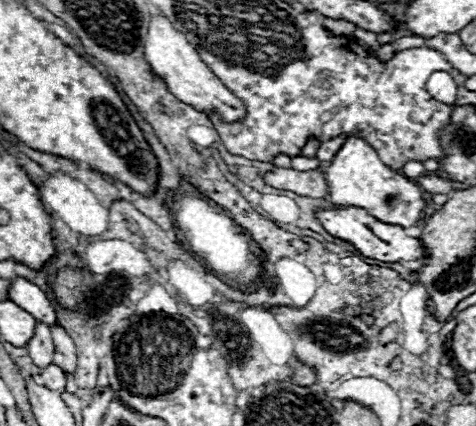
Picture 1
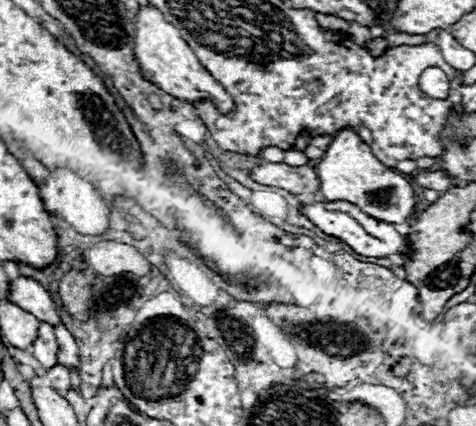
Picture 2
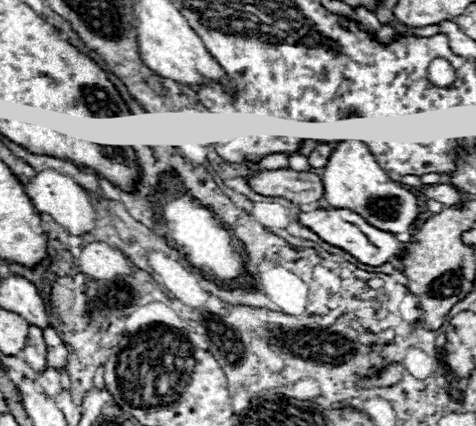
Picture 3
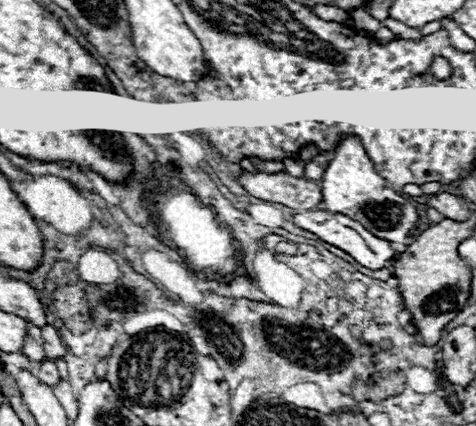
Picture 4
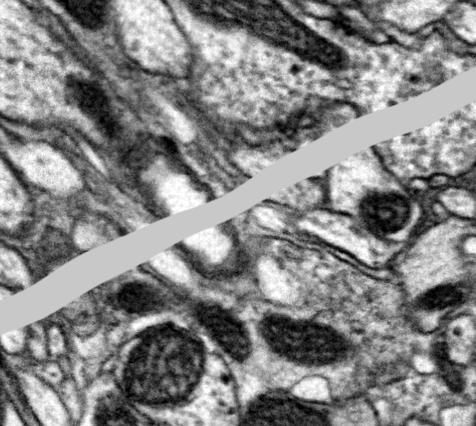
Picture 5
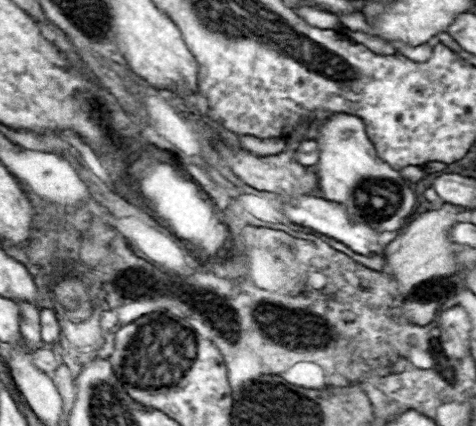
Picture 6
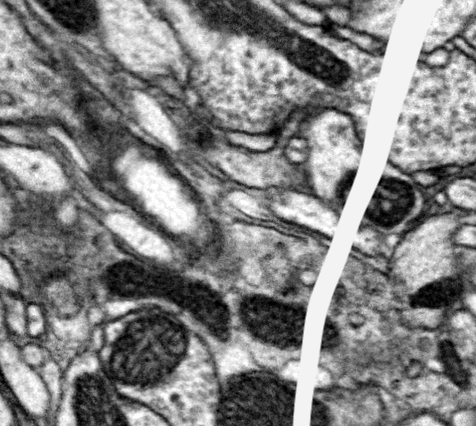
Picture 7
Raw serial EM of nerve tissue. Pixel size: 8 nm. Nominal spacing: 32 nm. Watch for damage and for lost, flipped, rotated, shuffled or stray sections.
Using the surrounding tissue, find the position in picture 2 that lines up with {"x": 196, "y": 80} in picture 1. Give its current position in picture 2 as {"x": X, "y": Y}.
{"x": 189, "y": 76}

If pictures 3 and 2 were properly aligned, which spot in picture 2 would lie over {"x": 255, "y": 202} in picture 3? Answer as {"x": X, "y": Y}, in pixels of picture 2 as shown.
{"x": 249, "y": 190}

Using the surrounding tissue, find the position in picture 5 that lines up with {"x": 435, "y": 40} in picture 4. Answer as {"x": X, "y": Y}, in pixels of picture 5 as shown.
{"x": 429, "y": 44}

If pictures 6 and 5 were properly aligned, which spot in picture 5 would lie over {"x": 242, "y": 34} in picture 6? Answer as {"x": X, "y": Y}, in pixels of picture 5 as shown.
{"x": 234, "y": 17}

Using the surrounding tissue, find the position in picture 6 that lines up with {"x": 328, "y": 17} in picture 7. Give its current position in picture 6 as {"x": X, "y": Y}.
{"x": 340, "y": 21}

